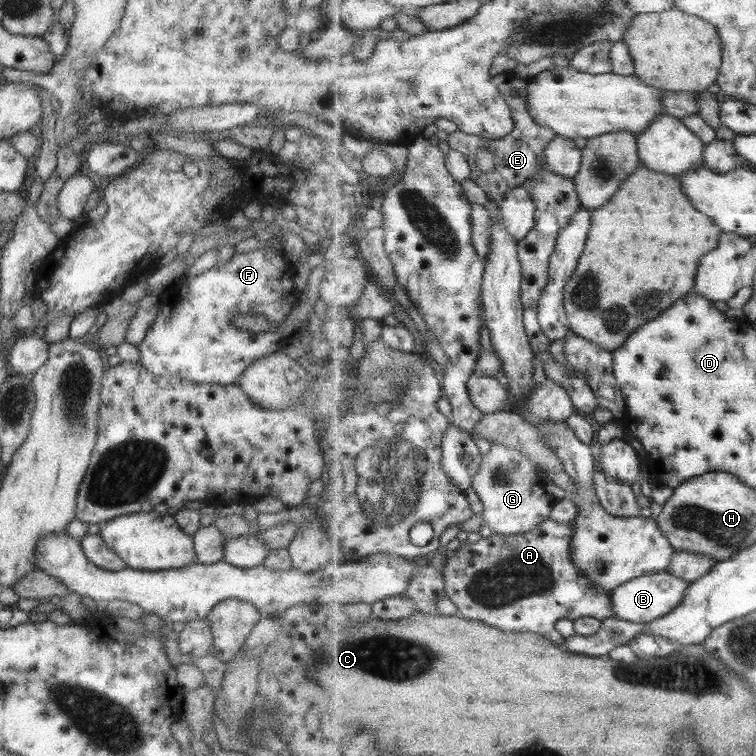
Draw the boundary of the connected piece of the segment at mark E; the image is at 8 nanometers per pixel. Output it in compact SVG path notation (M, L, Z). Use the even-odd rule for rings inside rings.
M509 70L495 75L493 81L512 108L514 131L505 138L493 140L478 138L458 128L448 135L447 142L450 149L462 152L468 158L471 165L470 179L481 187L489 198L500 202L506 197L507 192L517 187L527 186L539 174L542 169L542 154L556 134L554 130L537 124L529 115L526 99L529 79L519 78L513 70ZM481 148L486 148L495 154L495 168L491 172L486 173L478 166L478 154Z

